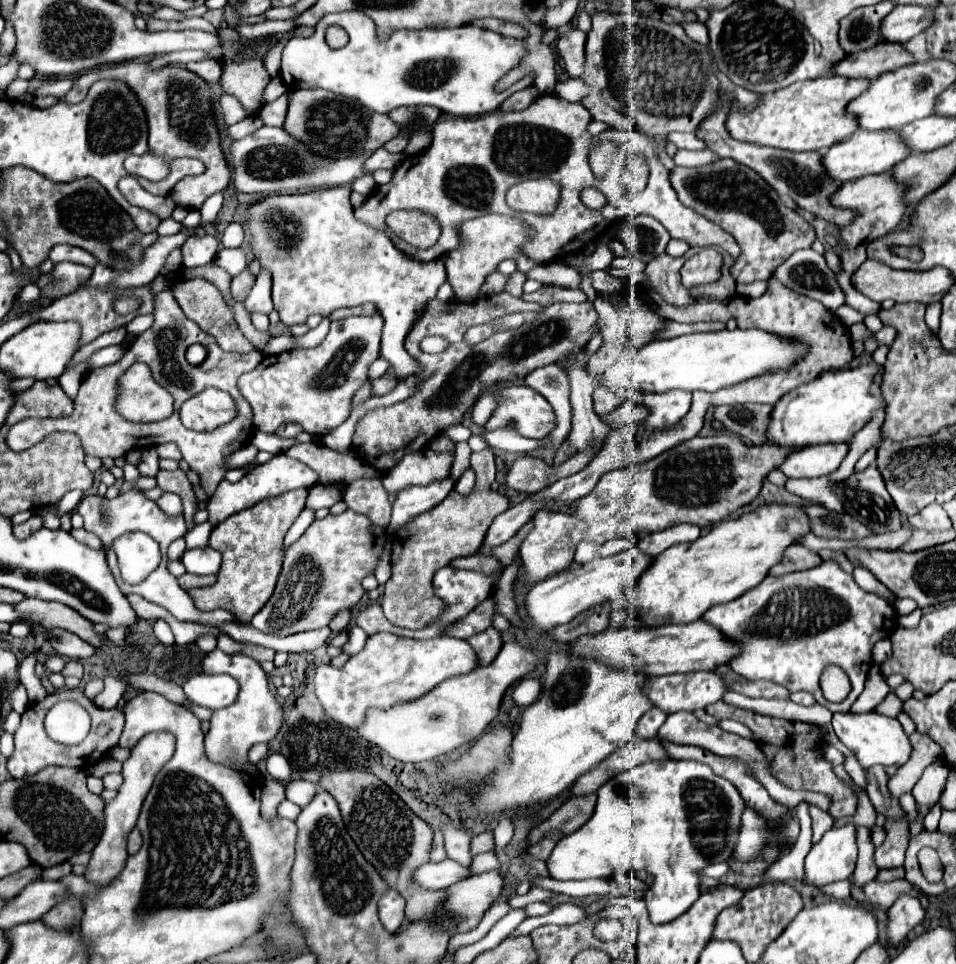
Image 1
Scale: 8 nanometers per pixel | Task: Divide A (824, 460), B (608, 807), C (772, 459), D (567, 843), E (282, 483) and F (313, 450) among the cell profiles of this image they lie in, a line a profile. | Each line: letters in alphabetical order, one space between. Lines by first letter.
A
B D
C
E
F

